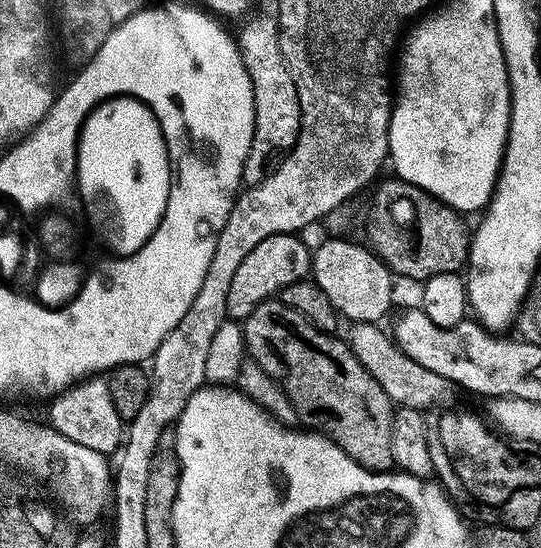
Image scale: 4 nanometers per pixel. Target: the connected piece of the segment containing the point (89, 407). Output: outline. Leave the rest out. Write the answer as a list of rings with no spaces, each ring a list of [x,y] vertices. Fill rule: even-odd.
[[[106,377],[84,378],[54,395],[50,402],[49,425],[57,432],[61,432],[62,436],[67,436],[69,440],[75,440],[78,444],[96,449],[97,452],[106,455],[120,449],[125,438],[125,420],[117,412],[113,404],[113,396],[109,396],[109,384]]]

